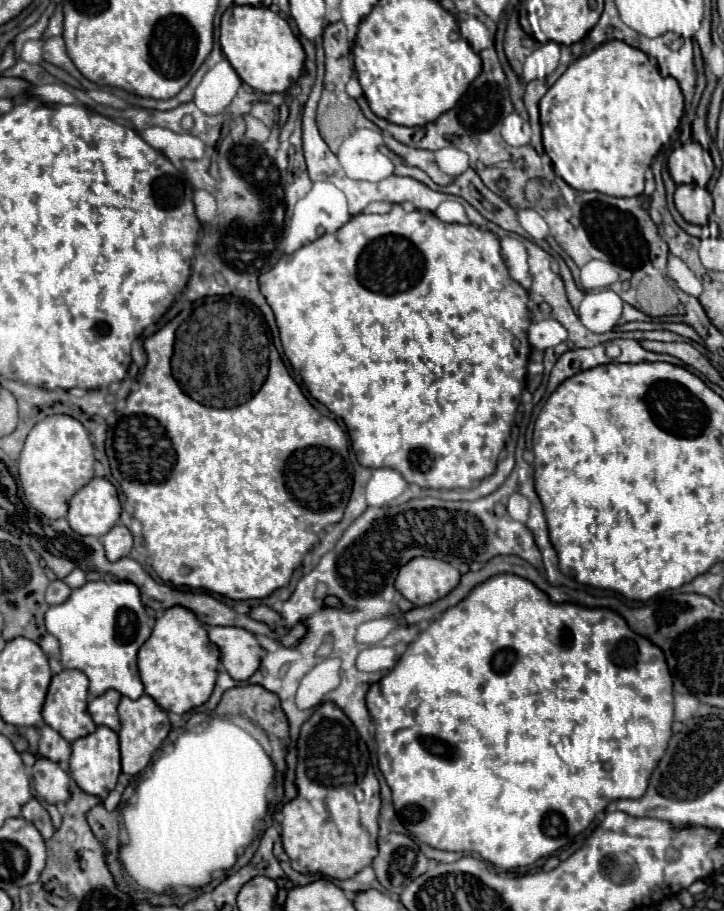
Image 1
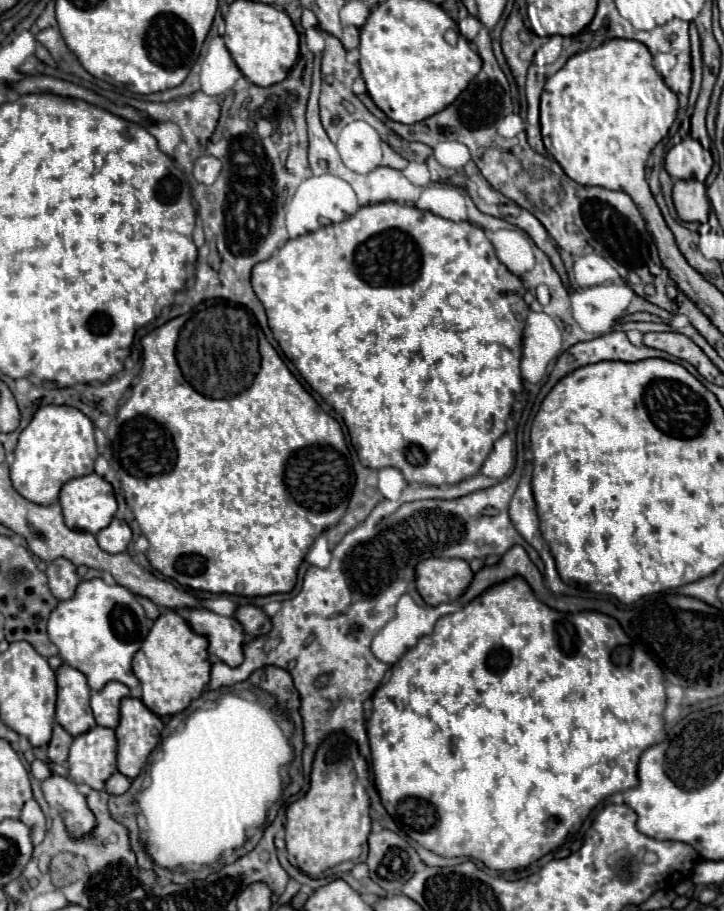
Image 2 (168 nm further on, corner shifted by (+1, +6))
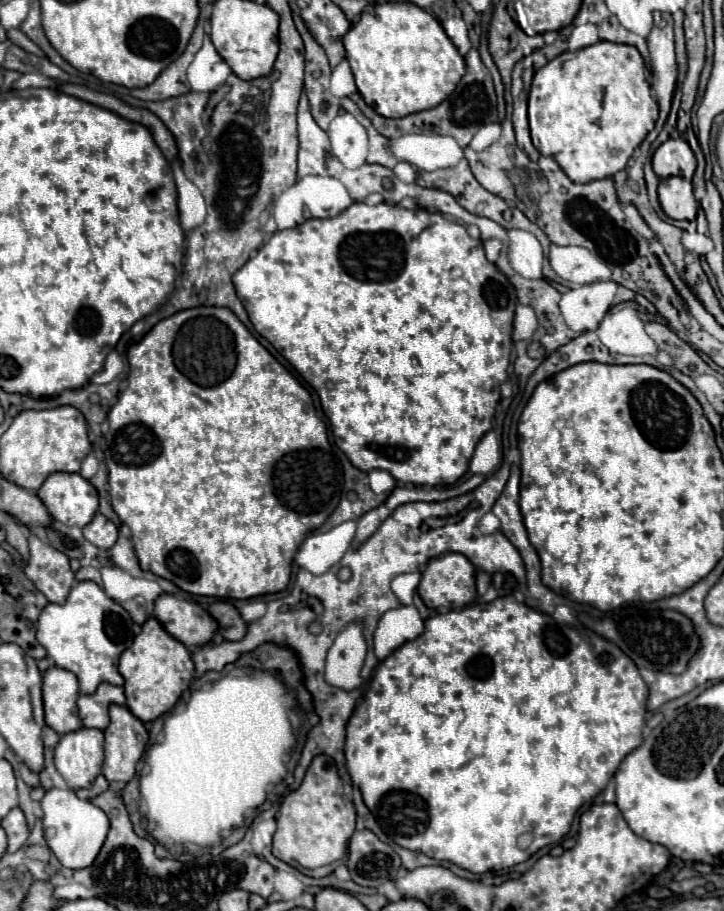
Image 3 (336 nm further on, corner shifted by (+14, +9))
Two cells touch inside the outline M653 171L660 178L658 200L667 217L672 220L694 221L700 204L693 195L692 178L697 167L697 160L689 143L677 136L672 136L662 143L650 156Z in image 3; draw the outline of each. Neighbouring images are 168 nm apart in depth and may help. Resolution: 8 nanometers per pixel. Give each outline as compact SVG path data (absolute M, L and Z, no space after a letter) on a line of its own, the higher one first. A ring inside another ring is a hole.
M672 136L651 152L650 159L653 171L663 179L678 176L692 181L697 167L695 154L689 143L677 136Z
M673 176L660 178L658 200L667 217L672 220L694 221L700 204L693 195L692 181Z

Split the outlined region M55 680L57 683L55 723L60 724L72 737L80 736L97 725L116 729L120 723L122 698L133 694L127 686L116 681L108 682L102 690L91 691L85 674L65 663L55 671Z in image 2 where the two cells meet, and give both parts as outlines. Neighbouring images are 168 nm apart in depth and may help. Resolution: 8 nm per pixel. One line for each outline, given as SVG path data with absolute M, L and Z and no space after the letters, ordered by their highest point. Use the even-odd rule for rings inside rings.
M63 663L55 671L57 700L55 723L60 724L72 737L97 726L90 707L91 689L80 670Z
M108 682L102 690L91 691L90 707L97 725L116 729L120 723L122 698L133 692L121 682Z

